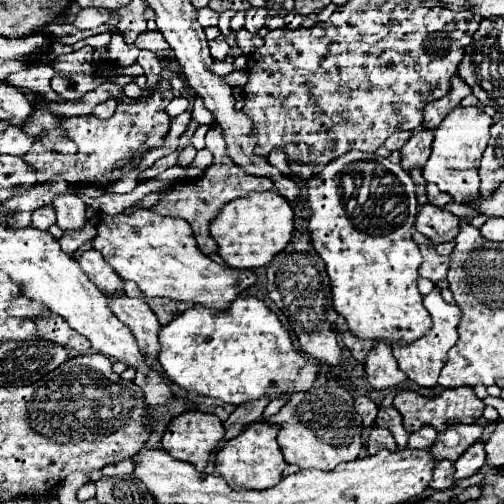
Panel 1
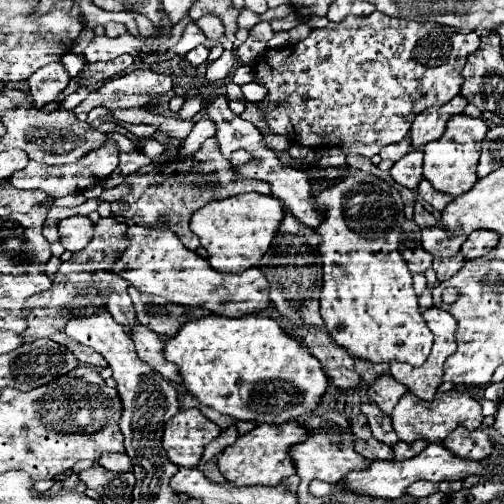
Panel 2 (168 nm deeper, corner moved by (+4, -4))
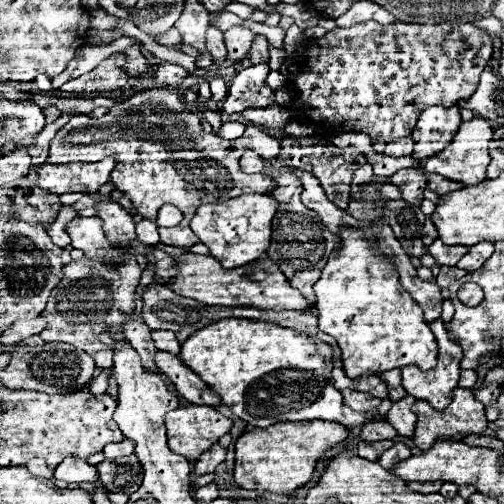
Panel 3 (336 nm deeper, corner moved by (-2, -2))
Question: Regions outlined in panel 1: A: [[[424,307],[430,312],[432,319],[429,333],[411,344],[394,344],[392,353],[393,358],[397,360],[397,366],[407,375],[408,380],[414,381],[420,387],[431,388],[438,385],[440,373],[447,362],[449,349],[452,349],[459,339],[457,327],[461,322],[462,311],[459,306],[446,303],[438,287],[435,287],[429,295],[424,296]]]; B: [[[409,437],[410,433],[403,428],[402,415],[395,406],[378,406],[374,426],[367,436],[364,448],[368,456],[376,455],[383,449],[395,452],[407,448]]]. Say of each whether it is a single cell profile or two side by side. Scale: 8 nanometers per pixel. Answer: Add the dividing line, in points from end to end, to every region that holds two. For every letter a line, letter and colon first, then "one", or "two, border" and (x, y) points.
A: one
B: two, border (374, 426), (385, 428), (392, 435), (398, 448)

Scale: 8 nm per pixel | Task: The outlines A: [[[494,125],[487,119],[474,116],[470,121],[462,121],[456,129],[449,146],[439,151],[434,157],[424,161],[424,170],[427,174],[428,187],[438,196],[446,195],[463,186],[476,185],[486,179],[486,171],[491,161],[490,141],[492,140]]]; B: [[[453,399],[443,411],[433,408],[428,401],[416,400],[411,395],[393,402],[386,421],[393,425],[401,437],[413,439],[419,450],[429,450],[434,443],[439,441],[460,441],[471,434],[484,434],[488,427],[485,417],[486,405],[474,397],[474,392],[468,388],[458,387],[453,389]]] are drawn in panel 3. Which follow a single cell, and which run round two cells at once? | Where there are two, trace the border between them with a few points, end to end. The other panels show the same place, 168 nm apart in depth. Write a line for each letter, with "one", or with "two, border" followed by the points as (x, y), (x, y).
A: two, border (427, 174), (442, 174), (464, 185)
B: two, border (415, 399), (411, 406), (416, 416), (412, 438)

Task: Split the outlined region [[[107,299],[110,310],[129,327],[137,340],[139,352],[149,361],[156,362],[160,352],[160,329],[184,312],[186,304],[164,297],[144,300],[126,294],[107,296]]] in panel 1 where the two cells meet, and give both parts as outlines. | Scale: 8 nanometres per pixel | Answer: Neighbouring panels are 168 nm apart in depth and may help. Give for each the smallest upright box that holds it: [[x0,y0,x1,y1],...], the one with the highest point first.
[[107,294,162,362],[145,297,186,326]]

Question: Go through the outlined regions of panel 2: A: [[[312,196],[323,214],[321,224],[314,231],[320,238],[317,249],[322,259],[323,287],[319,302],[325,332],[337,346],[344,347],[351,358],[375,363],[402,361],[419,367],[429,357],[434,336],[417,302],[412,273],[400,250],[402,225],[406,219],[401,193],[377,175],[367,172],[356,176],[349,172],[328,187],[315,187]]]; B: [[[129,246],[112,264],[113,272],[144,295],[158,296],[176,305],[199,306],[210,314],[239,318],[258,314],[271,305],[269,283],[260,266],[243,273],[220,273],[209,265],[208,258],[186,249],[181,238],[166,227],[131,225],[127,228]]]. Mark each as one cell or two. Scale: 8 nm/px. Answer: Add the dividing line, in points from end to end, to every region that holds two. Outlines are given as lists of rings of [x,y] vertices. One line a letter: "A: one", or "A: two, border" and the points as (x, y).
A: one
B: one

